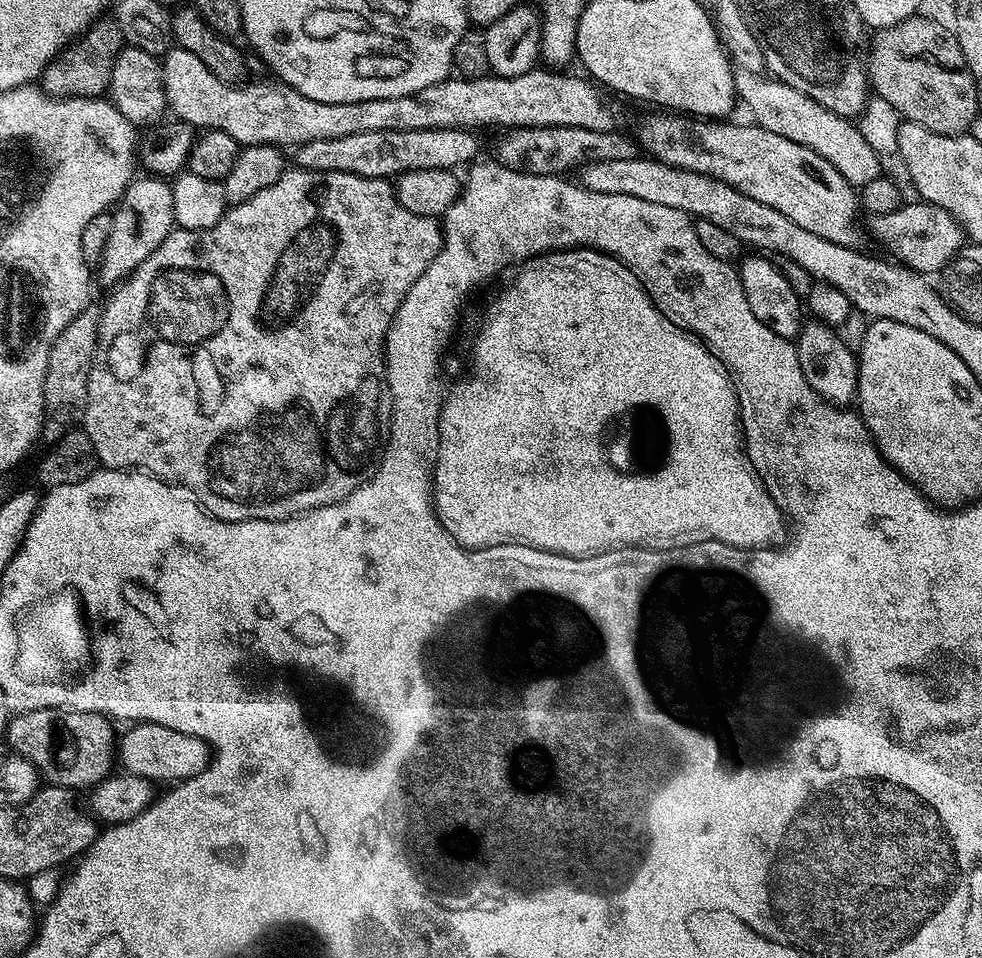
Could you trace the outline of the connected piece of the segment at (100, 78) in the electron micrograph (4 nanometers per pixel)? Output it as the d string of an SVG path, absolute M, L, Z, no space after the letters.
M101 18L72 43L65 46L40 73L39 87L51 96L103 97L109 91L108 83L114 70L114 58L125 47L120 25L112 18Z

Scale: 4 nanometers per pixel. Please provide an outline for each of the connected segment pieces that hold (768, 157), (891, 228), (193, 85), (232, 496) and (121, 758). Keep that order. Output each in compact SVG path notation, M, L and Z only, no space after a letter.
M668 110L659 114L642 121L638 135L641 149L651 159L726 182L734 190L750 194L762 206L774 206L778 214L786 214L790 222L798 222L802 230L810 230L810 234L818 234L826 242L847 248L860 244L856 211L859 213L862 205L857 189L814 150L790 142L790 138L782 138L782 134L774 134L774 130L766 130L755 122L728 124L732 122L693 118Z
M927 202L905 203L898 212L873 216L867 222L872 236L884 248L893 261L899 262L905 268L921 274L938 274L956 253L965 247L964 229L954 217L942 206L934 206Z
M173 46L164 53L160 66L164 83L164 103L169 113L173 112L177 121L191 124L196 130L222 130L242 146L274 144L299 146L306 142L318 142L322 138L346 138L350 134L370 134L370 130L430 130L431 128L470 128L481 130L491 124L497 124L500 130L514 128L557 128L574 126L582 130L617 131L620 112L611 108L604 101L605 93L591 79L580 76L567 76L564 70L549 70L537 66L526 74L514 78L505 76L479 76L473 80L467 78L449 78L426 90L406 94L398 98L366 98L366 102L314 102L288 84L282 84L275 78L260 80L257 84L222 82L210 70L206 70L202 58L190 50Z
M295 166L284 171L278 178L278 182L274 182L274 186L266 186L266 190L258 190L258 194L254 194L254 198L246 198L246 202L231 205L213 228L177 227L168 235L166 242L162 242L162 246L158 246L158 250L154 250L154 254L150 254L150 258L142 262L142 266L138 266L128 275L127 280L111 289L112 297L102 304L96 357L92 359L92 369L88 379L88 405L82 421L82 431L90 438L92 451L96 453L97 461L105 468L143 470L165 482L175 482L181 489L191 493L204 511L220 520L285 520L288 516L298 516L302 512L309 512L315 508L341 504L356 487L365 484L376 473L376 467L380 465L380 459L384 457L384 448L388 445L388 428L392 424L392 399L388 389L388 380L384 376L382 344L379 339L368 340L368 327L372 324L372 308L368 305L368 288L400 288L401 293L408 292L410 286L414 286L414 282L422 278L422 270L430 266L430 262L443 244L444 233L441 225L431 216L410 214L410 210L406 210L398 202L395 187L388 180L375 180L345 172L319 172Z
M136 722L128 733L118 740L118 764L123 771L136 774L153 782L189 780L208 768L214 755L208 743L194 734L182 734L182 730L170 730L170 726Z

